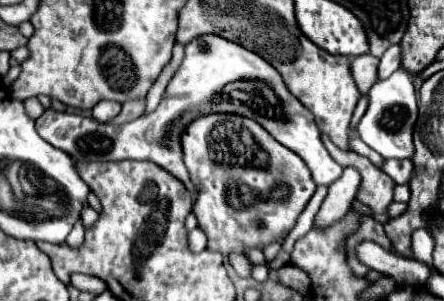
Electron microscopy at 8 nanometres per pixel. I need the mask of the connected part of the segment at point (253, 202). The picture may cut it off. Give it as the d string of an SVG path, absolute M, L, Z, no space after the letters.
M223 114L195 120L195 124L189 124L187 132L183 132L183 154L191 182L197 188L193 214L207 236L207 250L219 252L225 258L231 254L247 254L251 248L263 248L285 238L315 192L315 184L305 162L295 152L279 144L255 120L243 116Z

